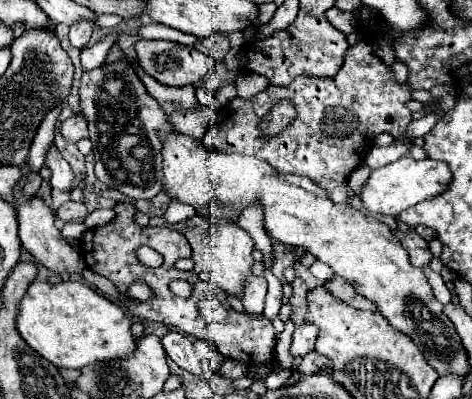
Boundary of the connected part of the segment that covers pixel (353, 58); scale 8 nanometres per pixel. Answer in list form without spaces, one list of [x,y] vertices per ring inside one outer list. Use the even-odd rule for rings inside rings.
[[[360,40],[356,46],[352,46],[346,52],[344,66],[334,78],[308,78],[308,76],[298,76],[290,86],[268,86],[266,90],[258,92],[256,96],[244,100],[244,98],[234,98],[226,106],[222,106],[216,116],[212,118],[204,144],[208,148],[214,148],[224,154],[246,154],[260,158],[268,162],[278,174],[298,174],[306,176],[312,182],[316,182],[320,188],[326,190],[328,198],[332,202],[346,202],[354,192],[348,188],[348,178],[350,174],[362,164],[366,152],[372,148],[374,136],[380,132],[388,132],[392,136],[402,136],[406,126],[410,124],[410,110],[406,108],[406,102],[410,100],[410,88],[406,84],[396,84],[392,70],[382,64],[372,54],[372,46],[364,40]],[[288,98],[294,108],[296,108],[296,118],[276,136],[264,136],[260,130],[260,122],[264,116],[270,114],[270,110],[282,100]]]

